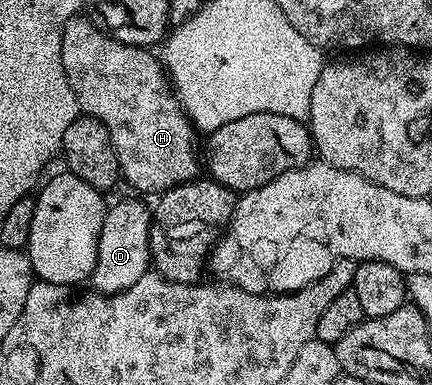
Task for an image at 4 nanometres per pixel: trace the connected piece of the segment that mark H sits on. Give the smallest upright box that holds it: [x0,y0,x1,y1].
[62,17,202,193]

